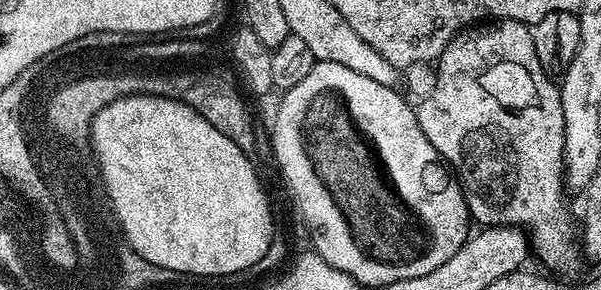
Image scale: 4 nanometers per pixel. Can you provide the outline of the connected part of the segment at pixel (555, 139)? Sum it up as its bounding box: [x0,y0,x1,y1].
[415,20,582,274]

